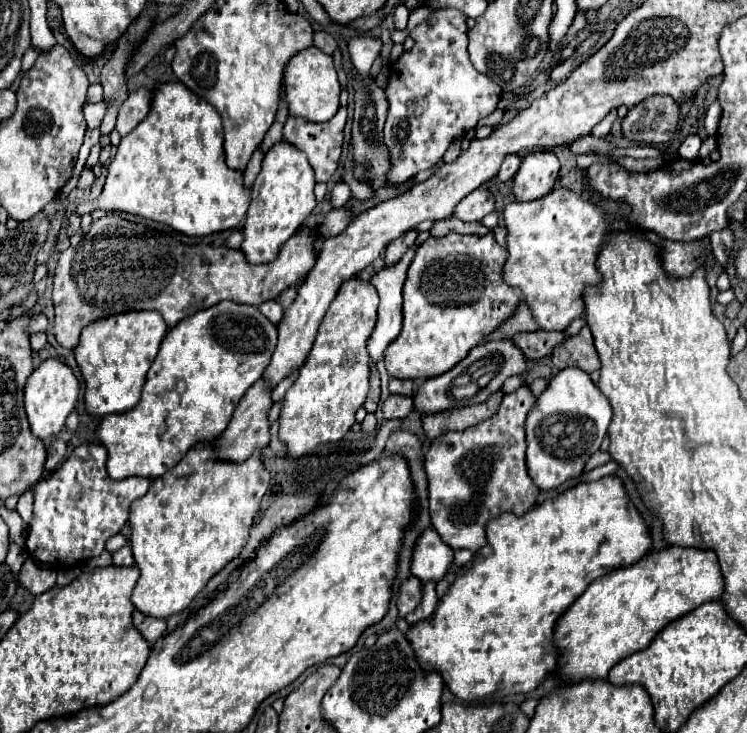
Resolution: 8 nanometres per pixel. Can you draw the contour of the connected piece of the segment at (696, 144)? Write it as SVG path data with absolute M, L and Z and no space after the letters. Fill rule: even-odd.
M691 133L691 135L687 135L685 139L683 139L683 143L679 145L679 155L683 157L683 159L697 159L697 153L699 153L699 147L701 147L701 137L697 135L697 133Z

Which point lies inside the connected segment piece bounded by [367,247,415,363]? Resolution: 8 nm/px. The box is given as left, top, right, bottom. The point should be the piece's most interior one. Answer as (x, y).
(389, 281)

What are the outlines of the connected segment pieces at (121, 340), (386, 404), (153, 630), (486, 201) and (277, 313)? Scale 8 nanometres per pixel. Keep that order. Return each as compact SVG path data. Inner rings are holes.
M127 311L109 315L109 319L97 319L81 331L75 359L85 377L85 405L91 415L125 413L137 405L147 371L167 329L165 319L157 311Z
M389 395L383 401L383 415L385 419L403 419L413 411L413 397L405 395Z
M133 611L133 625L139 629L139 633L153 645L157 639L161 639L165 635L167 629L167 621L165 619L153 619L153 617L145 617L145 613L137 613Z
M475 189L473 193L469 193L467 197L463 197L455 209L453 209L453 217L461 219L461 221L479 221L481 217L485 217L487 213L493 211L493 195L485 189Z
M265 301L259 305L259 311L271 321L271 323L279 323L283 319L283 309L277 301Z

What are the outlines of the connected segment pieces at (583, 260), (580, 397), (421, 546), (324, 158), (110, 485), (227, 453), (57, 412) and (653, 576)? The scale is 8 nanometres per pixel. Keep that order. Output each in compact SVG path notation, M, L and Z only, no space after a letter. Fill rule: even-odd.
M553 189L547 197L527 203L513 201L505 205L503 213L509 251L503 273L505 283L523 291L525 303L541 329L565 329L575 317L583 315L583 285L601 281L595 259L611 227L605 213L585 195L569 189Z
M577 367L559 371L527 417L527 467L533 483L549 491L569 479L577 479L591 453L601 447L609 421L611 405L589 375Z
M427 529L423 537L415 545L413 553L413 563L411 563L411 573L419 577L423 583L425 581L441 581L447 571L453 567L455 557L453 549L437 537L435 529Z
M339 107L339 113L325 123L311 123L303 121L301 117L289 117L283 127L283 139L307 153L317 181L329 181L337 169L345 121L347 109Z
M85 443L75 447L49 479L35 485L33 519L25 541L33 559L45 565L71 565L81 559L97 557L105 551L107 539L121 531L129 517L129 505L147 493L149 479L127 477L125 481L113 481L105 463L107 451L103 445Z
M259 379L247 393L245 397L241 399L241 403L237 405L225 433L219 437L217 441L217 449L219 449L219 455L221 459L227 459L227 461L245 461L255 449L265 449L267 443L269 443L269 409L273 407L273 399L271 399L271 385L269 381Z
M45 359L27 379L25 385L25 411L31 425L31 433L39 439L51 439L59 435L65 419L75 409L79 399L79 379L73 369L59 359Z
M667 547L659 553L649 553L635 565L617 569L609 573L609 577L593 581L593 585L589 585L589 589L557 621L555 643L557 647L563 649L559 661L559 675L569 681L605 679L615 663L619 663L627 655L647 649L653 637L657 637L657 633L665 629L665 625L697 609L703 603L721 601L723 591L725 583L715 553L709 549L693 549L693 547Z

